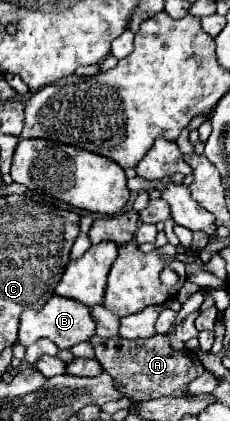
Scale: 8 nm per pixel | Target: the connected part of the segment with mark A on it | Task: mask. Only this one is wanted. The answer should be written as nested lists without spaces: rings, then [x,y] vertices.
[[[92,336],[90,342],[96,350],[96,360],[102,364],[116,380],[116,388],[132,400],[154,400],[162,396],[186,396],[186,384],[198,378],[204,368],[198,364],[198,358],[190,350],[174,350],[168,344],[168,336],[154,336],[146,340],[126,340],[126,338],[108,338],[102,340]]]

